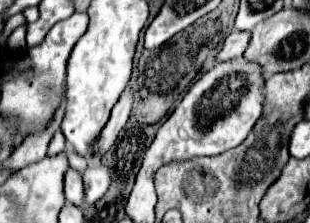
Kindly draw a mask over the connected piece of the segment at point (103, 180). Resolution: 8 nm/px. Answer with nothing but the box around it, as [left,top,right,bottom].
[82,163,112,205]

